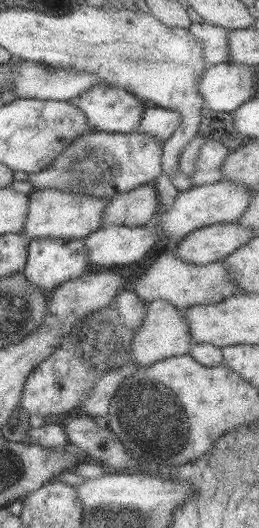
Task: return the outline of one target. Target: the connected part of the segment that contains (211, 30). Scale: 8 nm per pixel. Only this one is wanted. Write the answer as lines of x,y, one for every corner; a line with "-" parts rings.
204,21
190,23
187,29
203,44
203,61
206,66
229,61
227,36
230,30

